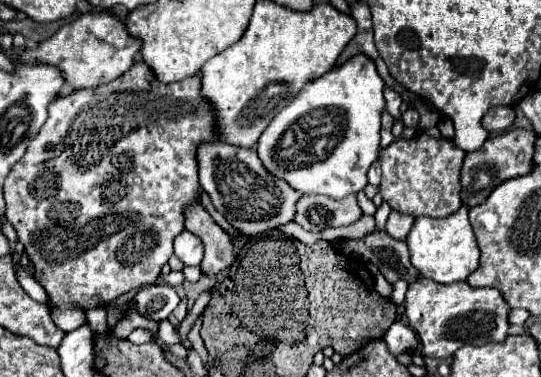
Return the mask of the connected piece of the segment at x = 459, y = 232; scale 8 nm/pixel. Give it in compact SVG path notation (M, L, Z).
M462 204L458 212L446 218L432 218L432 216L416 218L406 242L410 248L412 264L416 264L416 268L420 270L420 276L428 276L440 284L466 280L478 268L480 250L478 250L472 226L468 222L466 204Z

